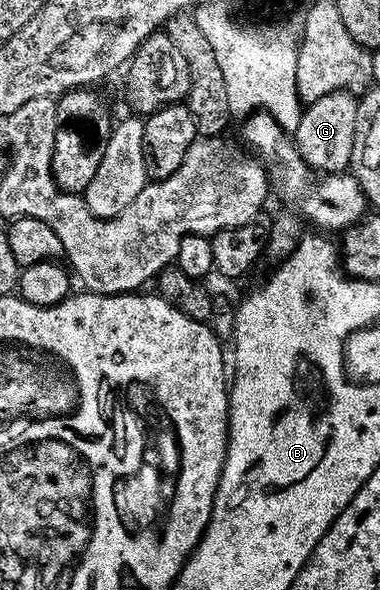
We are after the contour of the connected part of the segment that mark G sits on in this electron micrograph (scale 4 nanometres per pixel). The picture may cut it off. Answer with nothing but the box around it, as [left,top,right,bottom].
[294,90,361,176]

